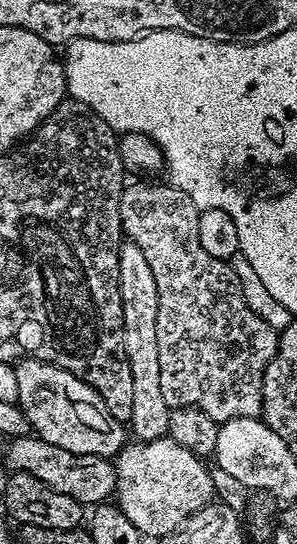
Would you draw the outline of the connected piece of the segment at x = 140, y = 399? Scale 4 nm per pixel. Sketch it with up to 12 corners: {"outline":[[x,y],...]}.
{"outline":[[133,241],[118,257],[136,440],[168,434],[159,387],[159,291]]}

